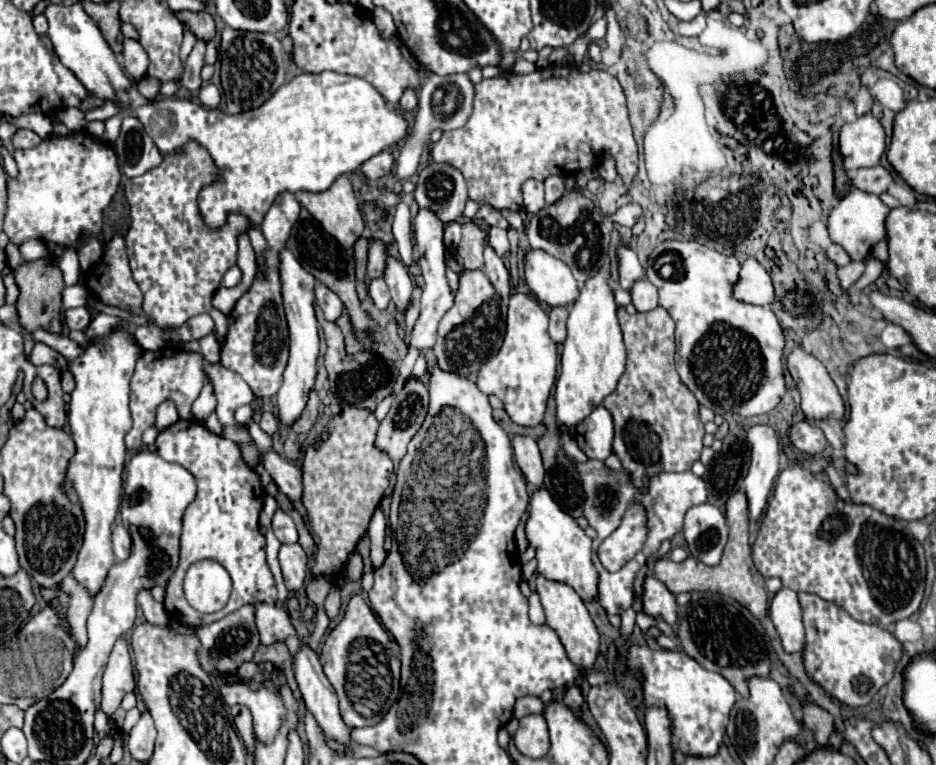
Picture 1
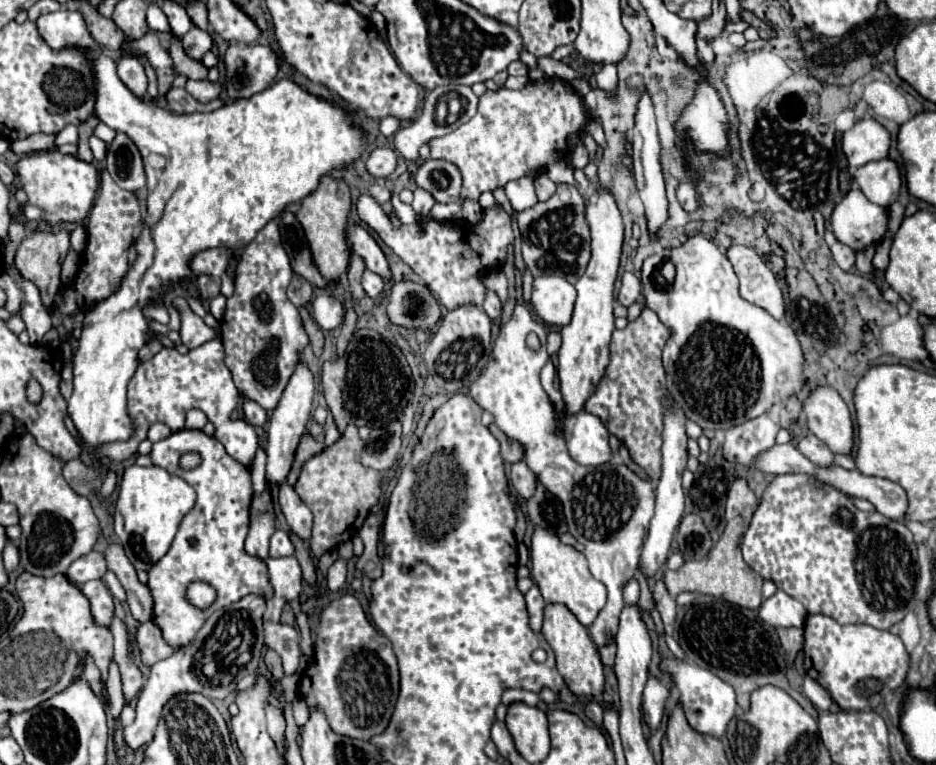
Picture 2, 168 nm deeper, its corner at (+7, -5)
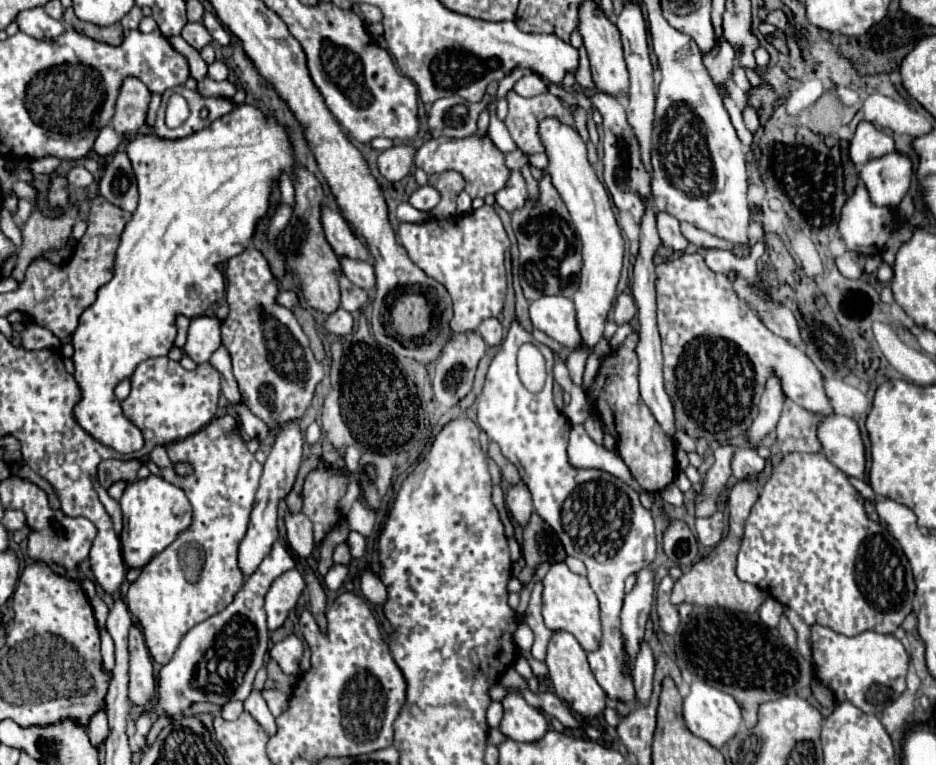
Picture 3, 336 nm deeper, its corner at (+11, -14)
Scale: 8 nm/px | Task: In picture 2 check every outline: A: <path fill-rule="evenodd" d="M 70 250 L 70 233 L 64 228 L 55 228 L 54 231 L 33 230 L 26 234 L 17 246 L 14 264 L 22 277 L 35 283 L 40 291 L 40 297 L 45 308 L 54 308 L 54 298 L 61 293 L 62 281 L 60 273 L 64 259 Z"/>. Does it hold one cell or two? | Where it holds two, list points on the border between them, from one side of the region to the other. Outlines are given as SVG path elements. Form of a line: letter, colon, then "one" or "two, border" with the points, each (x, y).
A: one

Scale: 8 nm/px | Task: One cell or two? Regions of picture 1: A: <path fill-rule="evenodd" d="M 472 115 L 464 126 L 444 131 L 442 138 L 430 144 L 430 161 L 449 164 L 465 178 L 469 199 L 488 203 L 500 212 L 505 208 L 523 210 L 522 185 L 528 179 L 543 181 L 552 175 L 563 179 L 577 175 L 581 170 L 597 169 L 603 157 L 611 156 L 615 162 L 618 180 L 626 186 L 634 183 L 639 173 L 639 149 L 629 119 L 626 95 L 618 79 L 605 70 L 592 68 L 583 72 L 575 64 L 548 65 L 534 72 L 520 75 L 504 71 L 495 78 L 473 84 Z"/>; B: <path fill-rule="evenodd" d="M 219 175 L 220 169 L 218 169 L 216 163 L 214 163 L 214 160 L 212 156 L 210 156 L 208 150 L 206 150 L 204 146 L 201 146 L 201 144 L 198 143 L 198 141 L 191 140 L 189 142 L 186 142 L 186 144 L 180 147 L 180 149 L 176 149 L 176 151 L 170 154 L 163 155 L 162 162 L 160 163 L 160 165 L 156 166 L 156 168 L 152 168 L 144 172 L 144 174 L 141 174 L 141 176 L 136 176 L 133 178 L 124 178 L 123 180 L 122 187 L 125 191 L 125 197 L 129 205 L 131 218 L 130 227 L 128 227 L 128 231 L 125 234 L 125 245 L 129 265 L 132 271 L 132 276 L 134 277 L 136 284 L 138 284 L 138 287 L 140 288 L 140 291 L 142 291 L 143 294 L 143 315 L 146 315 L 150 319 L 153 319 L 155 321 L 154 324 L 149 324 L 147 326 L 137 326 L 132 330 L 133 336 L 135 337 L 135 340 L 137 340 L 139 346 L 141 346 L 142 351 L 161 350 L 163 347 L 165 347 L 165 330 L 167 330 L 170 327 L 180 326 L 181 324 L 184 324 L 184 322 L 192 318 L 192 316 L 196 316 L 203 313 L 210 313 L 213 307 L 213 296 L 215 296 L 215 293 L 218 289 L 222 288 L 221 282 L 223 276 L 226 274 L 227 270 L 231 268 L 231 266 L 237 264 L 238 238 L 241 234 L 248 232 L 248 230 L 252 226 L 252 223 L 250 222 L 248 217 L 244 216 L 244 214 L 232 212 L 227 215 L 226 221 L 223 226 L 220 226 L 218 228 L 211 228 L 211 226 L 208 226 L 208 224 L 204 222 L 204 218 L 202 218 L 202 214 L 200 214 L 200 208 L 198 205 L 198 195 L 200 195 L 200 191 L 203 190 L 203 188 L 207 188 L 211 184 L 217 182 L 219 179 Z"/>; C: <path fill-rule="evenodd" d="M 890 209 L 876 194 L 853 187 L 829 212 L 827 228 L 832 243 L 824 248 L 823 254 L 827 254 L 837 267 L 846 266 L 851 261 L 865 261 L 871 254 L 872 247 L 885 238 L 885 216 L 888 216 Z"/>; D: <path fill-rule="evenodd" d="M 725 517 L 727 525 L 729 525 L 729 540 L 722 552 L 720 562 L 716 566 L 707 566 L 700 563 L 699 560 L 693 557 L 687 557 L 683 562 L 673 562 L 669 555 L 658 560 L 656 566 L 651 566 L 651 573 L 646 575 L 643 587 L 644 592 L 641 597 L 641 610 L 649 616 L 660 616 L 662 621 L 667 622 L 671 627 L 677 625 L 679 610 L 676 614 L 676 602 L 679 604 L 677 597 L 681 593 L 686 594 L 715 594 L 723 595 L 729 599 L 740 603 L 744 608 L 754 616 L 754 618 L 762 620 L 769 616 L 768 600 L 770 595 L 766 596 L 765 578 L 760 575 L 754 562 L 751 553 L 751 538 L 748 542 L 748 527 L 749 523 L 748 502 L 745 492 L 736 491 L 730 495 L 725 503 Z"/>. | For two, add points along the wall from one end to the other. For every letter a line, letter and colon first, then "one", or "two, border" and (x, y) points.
A: one
B: one
C: two, border (832, 242), (837, 243), (844, 250), (850, 261)
D: two, border (651, 572), (664, 584), (676, 597)

